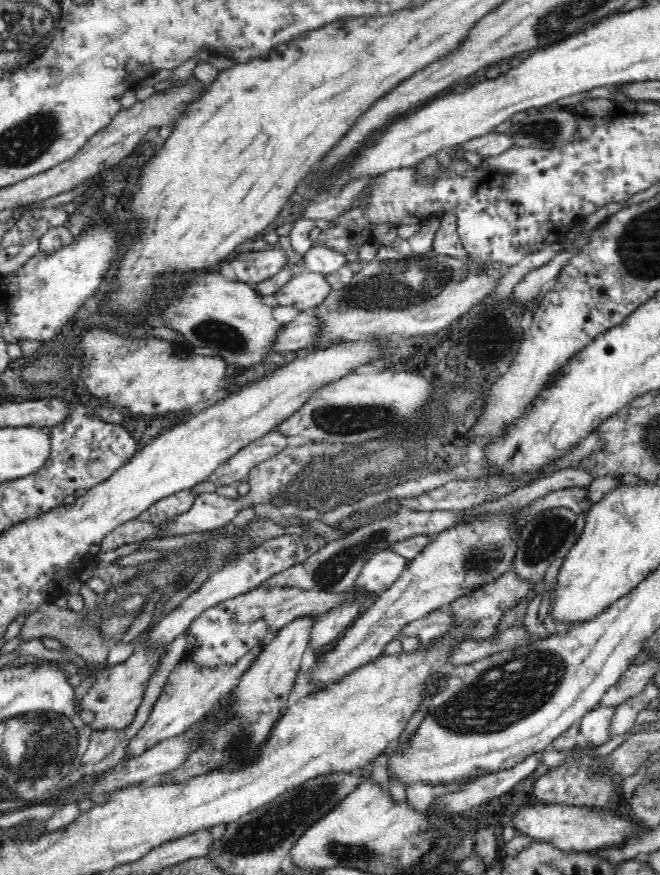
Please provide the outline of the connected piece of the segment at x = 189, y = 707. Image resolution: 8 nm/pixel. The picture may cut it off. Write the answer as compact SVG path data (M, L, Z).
M258 644L246 656L242 656L236 664L222 664L216 668L202 668L193 660L182 660L168 678L168 682L156 700L148 720L140 728L136 736L126 746L124 761L141 756L147 749L153 748L162 740L185 733L196 722L201 721L221 700L227 699L238 687L248 667L256 660L264 646Z

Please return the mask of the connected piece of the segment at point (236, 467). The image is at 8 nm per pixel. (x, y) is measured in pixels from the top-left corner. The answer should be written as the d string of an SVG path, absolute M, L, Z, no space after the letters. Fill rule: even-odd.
M272 431L268 434L249 442L223 462L212 472L208 482L213 482L217 487L236 485L240 481L249 480L249 472L261 462L268 460L271 456L282 452L286 445L286 435L280 431Z

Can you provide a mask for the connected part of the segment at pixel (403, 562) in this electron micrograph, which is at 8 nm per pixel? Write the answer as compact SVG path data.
M392 549L380 550L366 560L355 581L356 587L364 587L367 592L374 591L381 595L389 589L402 574L409 560L395 553Z

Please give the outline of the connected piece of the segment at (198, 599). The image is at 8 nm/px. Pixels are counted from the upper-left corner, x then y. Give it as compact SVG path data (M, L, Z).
M297 530L296 535L281 535L267 539L254 550L244 554L234 562L228 562L219 571L211 574L211 577L203 585L193 592L182 604L164 619L160 619L148 634L146 641L142 644L148 645L148 649L156 649L172 643L175 638L189 630L192 622L201 616L202 612L209 610L240 594L246 594L249 590L257 588L268 577L274 573L278 574L296 563L304 562L311 554L318 552L326 543L324 537L314 534L312 538L303 538L301 531Z

